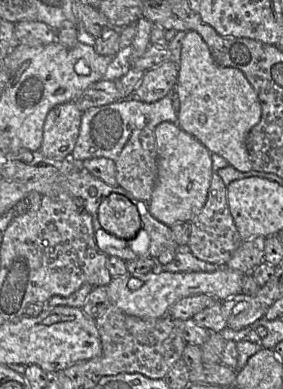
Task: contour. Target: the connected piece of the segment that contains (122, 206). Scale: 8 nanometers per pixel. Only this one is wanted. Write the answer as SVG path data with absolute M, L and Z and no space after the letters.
M111 193L102 201L98 220L106 232L121 239L132 239L141 229L136 205L119 193Z

